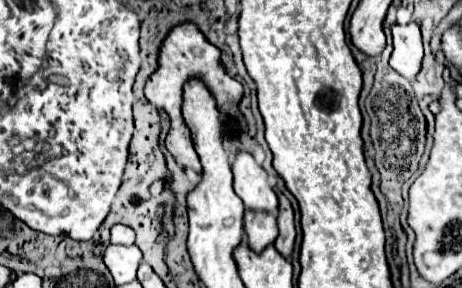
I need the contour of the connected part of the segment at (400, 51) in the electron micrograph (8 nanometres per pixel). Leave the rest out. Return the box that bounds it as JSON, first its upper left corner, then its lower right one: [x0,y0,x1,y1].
[390,22,422,78]

